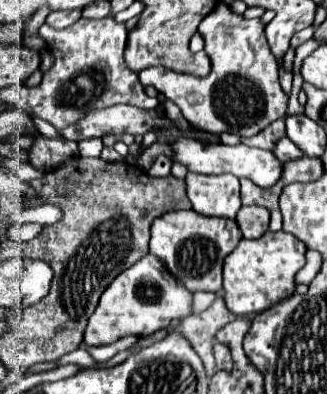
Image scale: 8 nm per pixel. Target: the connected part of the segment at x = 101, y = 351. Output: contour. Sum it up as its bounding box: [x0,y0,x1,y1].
[79,336,137,362]

